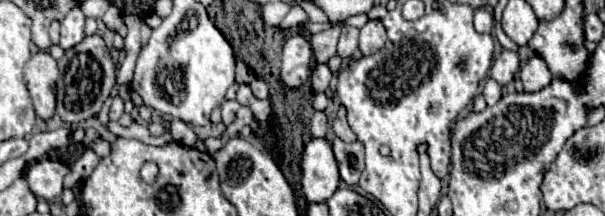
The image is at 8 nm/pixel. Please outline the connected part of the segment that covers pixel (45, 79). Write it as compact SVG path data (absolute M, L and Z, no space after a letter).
M39 50L37 54L33 54L25 64L25 82L33 98L35 112L43 120L49 120L55 114L57 76L59 76L57 60L45 50Z

